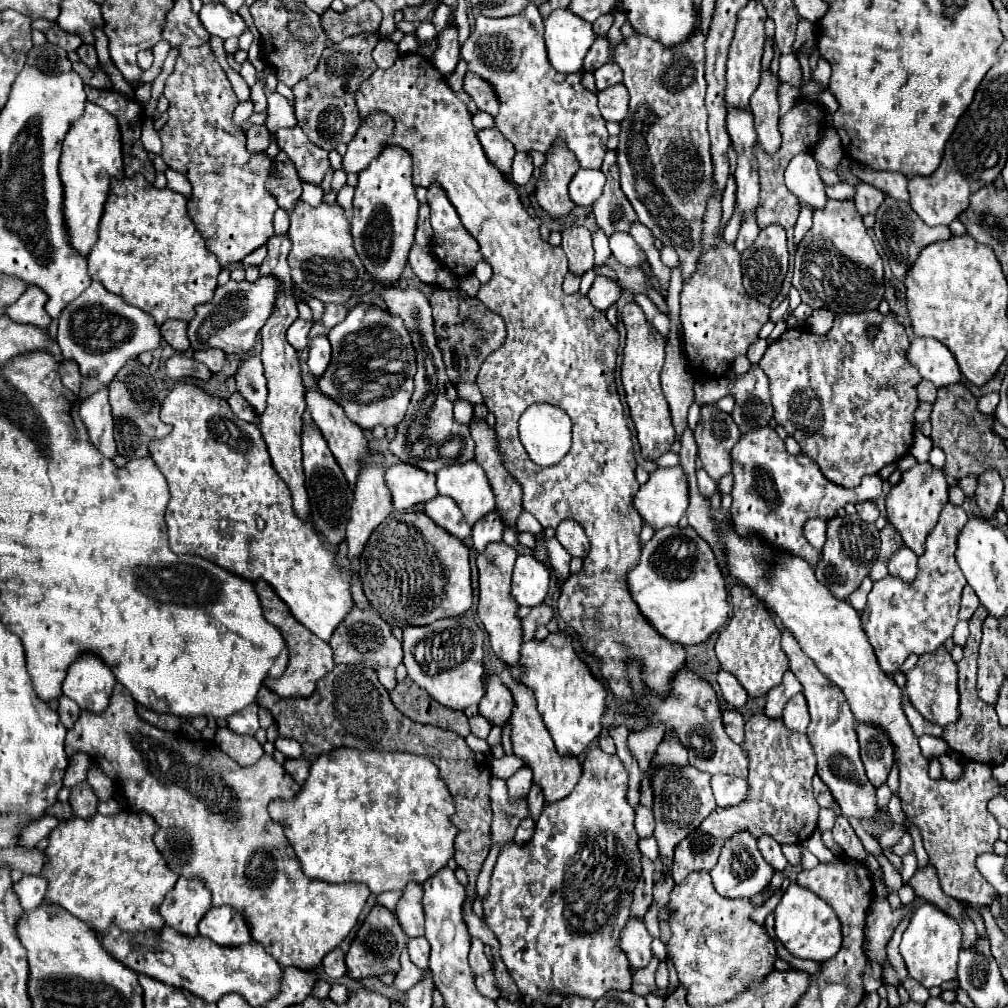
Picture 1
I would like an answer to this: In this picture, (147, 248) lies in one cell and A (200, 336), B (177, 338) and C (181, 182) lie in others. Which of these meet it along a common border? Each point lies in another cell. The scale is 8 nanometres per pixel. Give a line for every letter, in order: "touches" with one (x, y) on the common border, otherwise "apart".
A: touches (202, 304)
B: touches (174, 319)
C: touches (177, 192)

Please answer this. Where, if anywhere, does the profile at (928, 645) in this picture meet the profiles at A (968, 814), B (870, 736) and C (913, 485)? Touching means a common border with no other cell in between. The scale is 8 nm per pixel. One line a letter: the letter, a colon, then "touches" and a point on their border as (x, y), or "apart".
A: touches (872, 647)
B: apart
C: touches (932, 528)

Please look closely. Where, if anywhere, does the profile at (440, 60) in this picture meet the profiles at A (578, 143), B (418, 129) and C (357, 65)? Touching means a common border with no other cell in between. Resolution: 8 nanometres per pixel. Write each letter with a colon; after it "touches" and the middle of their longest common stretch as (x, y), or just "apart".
A: touches (458, 51)
B: touches (436, 69)
C: apart

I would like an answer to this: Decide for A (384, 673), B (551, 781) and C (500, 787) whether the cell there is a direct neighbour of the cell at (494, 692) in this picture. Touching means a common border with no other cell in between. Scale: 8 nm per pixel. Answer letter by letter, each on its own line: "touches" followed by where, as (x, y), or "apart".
A: apart
B: touches (511, 694)
C: apart

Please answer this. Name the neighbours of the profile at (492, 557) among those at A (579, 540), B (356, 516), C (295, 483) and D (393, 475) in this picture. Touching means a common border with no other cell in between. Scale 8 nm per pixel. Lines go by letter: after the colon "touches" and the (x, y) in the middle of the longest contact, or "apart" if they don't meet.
A: apart
B: apart
C: apart
D: apart

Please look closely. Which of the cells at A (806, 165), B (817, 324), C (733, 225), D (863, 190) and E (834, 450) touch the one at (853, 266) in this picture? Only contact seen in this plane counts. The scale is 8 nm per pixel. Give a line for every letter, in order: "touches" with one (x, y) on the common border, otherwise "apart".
A: touches (821, 207)
B: touches (825, 308)
C: apart
D: touches (856, 208)
E: touches (856, 312)

